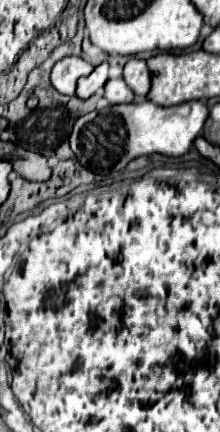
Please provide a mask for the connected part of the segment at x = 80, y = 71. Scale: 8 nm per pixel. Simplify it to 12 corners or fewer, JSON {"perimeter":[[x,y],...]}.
{"perimeter":[[64,57],[52,67],[50,83],[74,95],[76,81],[94,67],[82,57]]}

